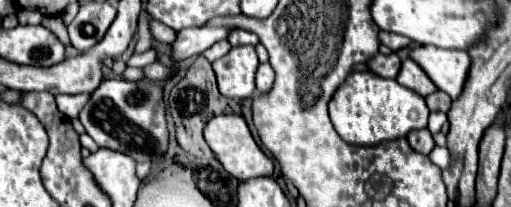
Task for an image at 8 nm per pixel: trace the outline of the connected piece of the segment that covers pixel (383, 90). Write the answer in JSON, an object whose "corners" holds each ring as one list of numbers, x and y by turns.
{"corners":[[353,71,333,93,329,117,341,139,353,145,377,145,381,141,405,137,413,129,427,127,429,109,421,95,401,87,395,79,389,81,371,71]]}

